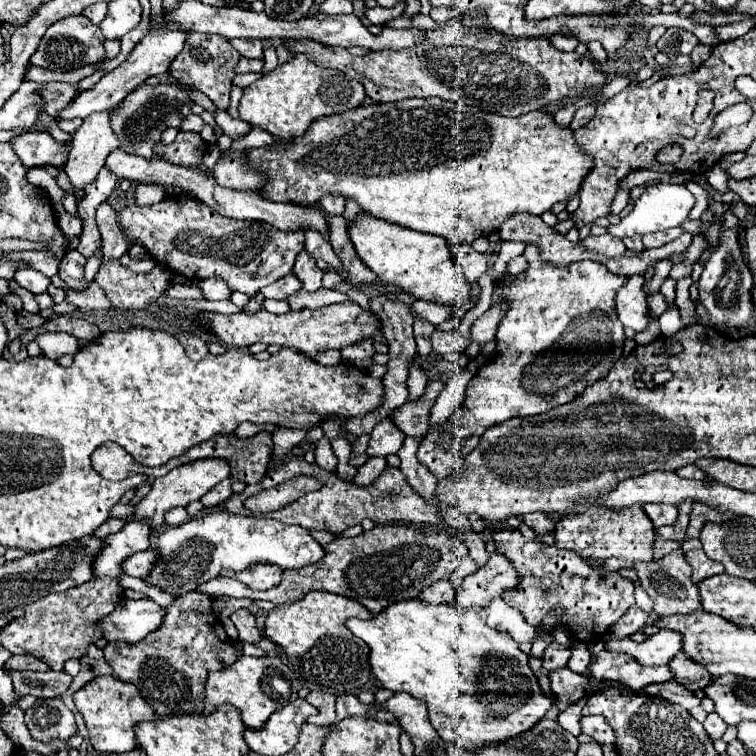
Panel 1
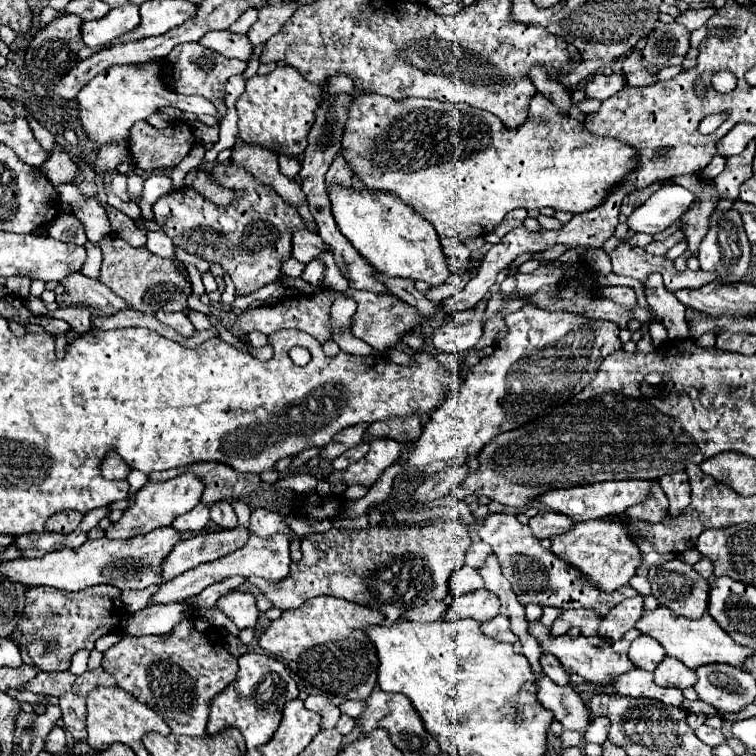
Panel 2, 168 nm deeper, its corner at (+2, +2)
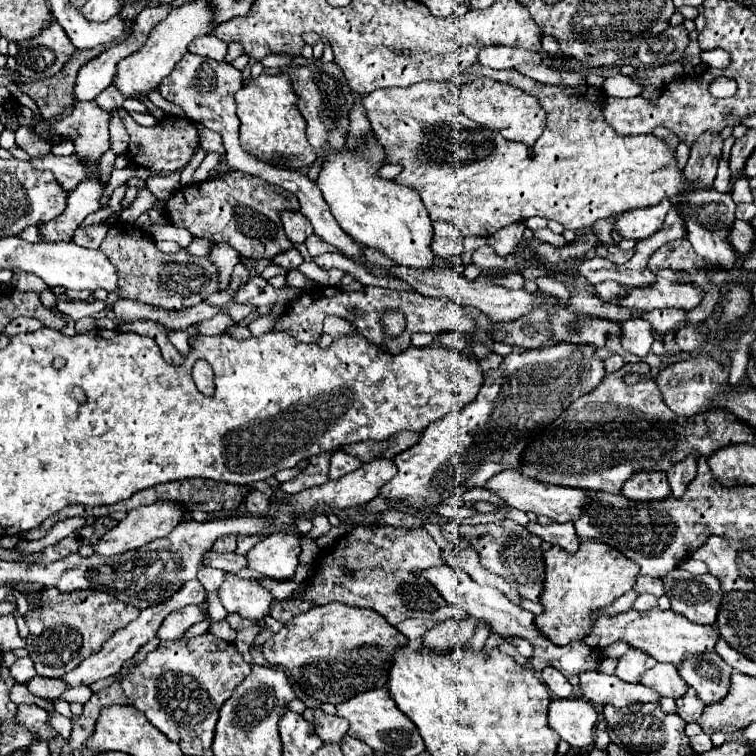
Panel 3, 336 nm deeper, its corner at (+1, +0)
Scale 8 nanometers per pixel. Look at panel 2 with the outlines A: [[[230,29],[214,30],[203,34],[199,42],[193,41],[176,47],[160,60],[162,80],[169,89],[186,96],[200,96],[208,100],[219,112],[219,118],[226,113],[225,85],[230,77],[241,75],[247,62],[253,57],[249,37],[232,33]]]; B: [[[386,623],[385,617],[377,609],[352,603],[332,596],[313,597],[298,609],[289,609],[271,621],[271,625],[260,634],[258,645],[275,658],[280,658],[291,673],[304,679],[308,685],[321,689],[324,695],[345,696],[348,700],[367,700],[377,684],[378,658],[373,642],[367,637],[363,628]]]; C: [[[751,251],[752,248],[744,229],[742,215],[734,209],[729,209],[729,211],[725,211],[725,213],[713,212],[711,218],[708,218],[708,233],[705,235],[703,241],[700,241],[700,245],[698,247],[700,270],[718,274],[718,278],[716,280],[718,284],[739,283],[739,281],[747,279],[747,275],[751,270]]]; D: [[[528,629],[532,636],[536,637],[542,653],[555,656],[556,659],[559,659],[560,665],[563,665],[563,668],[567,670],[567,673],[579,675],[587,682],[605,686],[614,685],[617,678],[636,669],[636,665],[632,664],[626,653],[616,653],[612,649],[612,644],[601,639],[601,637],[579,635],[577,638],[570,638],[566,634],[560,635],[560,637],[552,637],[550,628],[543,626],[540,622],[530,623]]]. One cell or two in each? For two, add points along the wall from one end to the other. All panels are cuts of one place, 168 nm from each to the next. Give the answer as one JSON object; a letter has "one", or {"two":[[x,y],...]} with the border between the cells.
{"A":{"two":[[198,42],[229,58],[239,58],[246,62]]},"B":"one","C":"one","D":"one"}

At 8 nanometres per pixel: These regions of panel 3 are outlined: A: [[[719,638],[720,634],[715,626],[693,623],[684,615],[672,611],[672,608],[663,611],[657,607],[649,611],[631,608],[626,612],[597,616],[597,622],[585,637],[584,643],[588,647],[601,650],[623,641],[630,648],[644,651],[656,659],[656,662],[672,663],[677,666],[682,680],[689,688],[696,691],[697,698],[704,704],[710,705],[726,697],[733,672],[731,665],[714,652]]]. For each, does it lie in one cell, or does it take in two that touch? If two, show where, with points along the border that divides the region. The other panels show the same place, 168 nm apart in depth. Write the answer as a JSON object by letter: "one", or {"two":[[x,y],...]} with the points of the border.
{"A":{"two":[[713,651],[688,653],[678,666]]}}

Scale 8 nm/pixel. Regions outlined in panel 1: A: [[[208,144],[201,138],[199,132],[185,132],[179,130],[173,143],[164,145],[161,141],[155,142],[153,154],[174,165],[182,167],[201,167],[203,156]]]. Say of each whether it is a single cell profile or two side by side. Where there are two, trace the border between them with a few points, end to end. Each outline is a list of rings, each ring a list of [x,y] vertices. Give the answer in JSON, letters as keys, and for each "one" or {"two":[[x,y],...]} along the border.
{"A":"one"}

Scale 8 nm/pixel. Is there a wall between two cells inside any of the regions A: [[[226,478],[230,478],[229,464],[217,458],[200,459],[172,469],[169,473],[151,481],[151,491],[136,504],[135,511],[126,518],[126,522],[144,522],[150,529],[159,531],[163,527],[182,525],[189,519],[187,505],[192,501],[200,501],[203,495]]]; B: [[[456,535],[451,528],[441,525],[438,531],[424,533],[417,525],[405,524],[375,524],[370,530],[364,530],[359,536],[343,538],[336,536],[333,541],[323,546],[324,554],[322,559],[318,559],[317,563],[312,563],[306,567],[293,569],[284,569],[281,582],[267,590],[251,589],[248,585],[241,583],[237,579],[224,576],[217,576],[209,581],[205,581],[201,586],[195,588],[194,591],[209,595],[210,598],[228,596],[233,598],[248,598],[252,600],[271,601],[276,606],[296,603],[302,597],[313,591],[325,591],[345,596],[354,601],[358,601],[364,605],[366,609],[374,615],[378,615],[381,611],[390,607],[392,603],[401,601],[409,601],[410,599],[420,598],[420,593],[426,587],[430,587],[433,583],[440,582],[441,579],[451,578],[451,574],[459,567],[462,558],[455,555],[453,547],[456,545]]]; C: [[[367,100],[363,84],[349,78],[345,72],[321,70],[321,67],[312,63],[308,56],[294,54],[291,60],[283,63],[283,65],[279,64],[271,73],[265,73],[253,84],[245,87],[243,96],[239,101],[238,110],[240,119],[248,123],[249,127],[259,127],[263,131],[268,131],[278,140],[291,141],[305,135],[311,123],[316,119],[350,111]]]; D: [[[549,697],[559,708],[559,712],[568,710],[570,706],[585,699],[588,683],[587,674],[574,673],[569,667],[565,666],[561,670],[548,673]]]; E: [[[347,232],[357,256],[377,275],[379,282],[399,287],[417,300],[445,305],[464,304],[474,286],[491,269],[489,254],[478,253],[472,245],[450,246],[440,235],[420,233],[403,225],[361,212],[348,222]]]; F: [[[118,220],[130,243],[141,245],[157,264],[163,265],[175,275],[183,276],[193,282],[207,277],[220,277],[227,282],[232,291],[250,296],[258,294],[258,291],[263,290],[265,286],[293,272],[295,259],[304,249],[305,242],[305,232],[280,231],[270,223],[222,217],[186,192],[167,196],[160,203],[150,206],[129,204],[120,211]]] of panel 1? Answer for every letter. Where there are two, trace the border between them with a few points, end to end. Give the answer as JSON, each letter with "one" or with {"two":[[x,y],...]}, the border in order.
{"A":{"two":[[186,508],[184,506],[171,508],[164,515],[165,526]]},"B":"one","C":"one","D":"one","E":{"two":[[450,246],[449,249],[453,260],[460,268],[461,273],[473,286]]},"F":"one"}

